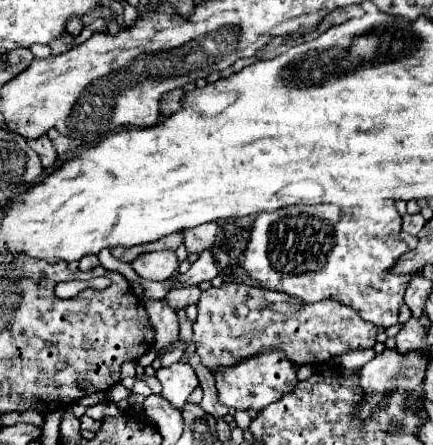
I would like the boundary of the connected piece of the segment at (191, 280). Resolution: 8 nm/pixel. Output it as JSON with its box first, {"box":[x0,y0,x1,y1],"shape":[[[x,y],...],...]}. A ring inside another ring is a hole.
{"box":[175,248,219,284],"shape":[[[207,248],[205,252],[199,254],[199,260],[195,260],[185,274],[177,274],[175,284],[199,284],[203,280],[213,280],[217,274],[219,274],[219,264],[213,252]]]}

